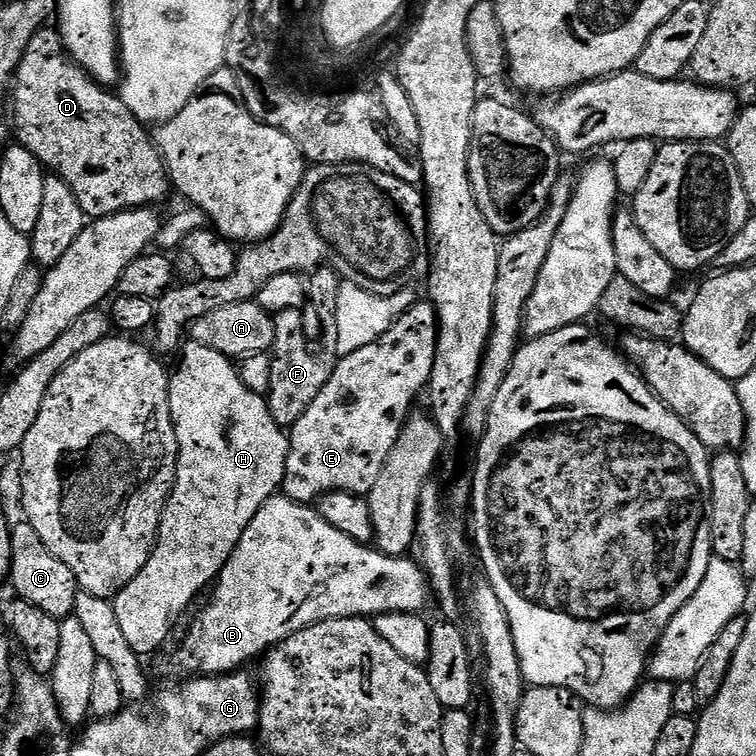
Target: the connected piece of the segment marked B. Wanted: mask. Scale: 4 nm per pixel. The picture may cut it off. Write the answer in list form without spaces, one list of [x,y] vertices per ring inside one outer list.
[[[283,494],[272,496],[262,506],[262,510],[258,510],[258,514],[254,514],[254,522],[250,522],[250,526],[246,526],[246,530],[242,534],[242,538],[238,542],[234,554],[228,559],[224,569],[220,571],[219,577],[214,584],[215,588],[216,593],[213,594],[212,601],[201,610],[200,617],[193,622],[192,629],[185,634],[184,641],[180,644],[180,649],[172,656],[173,666],[180,672],[188,672],[184,674],[199,674],[201,676],[223,676],[225,674],[231,674],[243,669],[245,667],[244,663],[247,660],[252,660],[255,656],[257,658],[263,657],[268,649],[276,647],[276,645],[282,643],[288,636],[292,636],[295,632],[303,628],[309,628],[312,624],[317,624],[323,620],[354,618],[355,616],[375,618],[387,612],[415,612],[420,614],[425,611],[423,608],[424,603],[428,600],[428,596],[430,600],[428,581],[424,579],[424,571],[415,560],[405,558],[404,556],[387,556],[375,547],[365,546],[361,541],[342,534],[342,530],[334,530],[334,526],[330,526],[330,522],[326,522],[326,518],[322,518],[315,507],[294,502],[290,498],[286,498]]]

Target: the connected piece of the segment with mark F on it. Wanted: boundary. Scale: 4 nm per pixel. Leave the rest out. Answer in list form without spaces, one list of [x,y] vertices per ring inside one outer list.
[[[288,309],[275,313],[274,342],[272,343],[270,366],[270,390],[267,394],[268,409],[281,428],[291,429],[293,424],[310,410],[310,402],[318,398],[318,390],[326,386],[330,364],[315,352],[313,341],[306,338],[302,328],[301,309]]]

